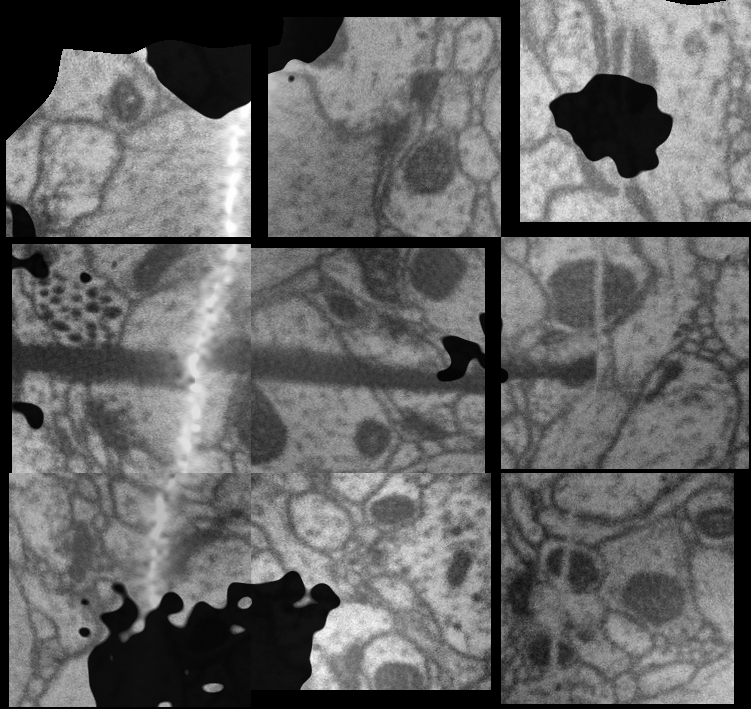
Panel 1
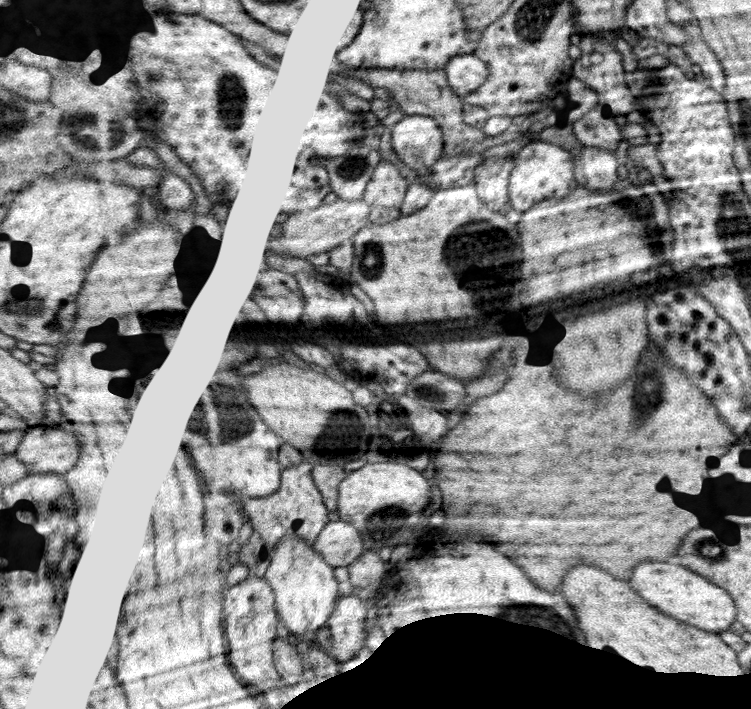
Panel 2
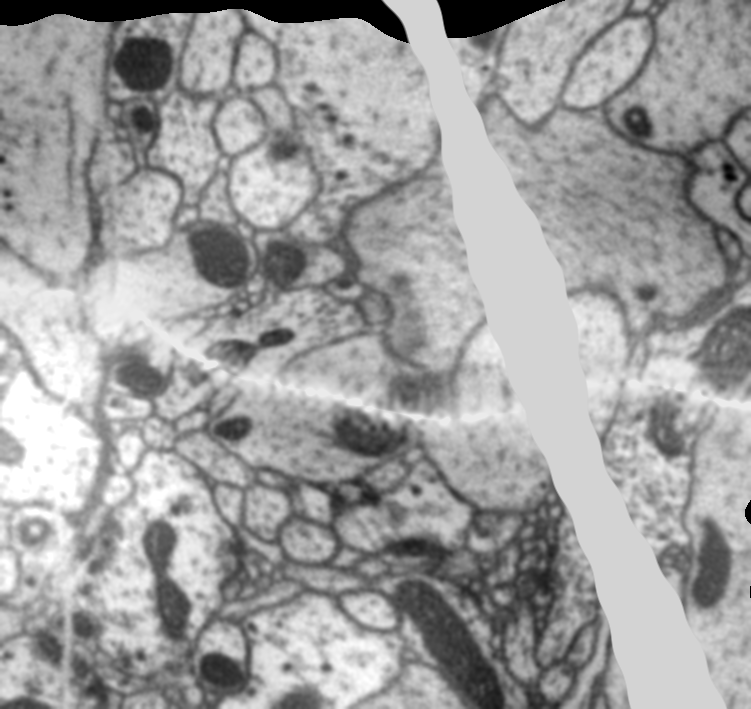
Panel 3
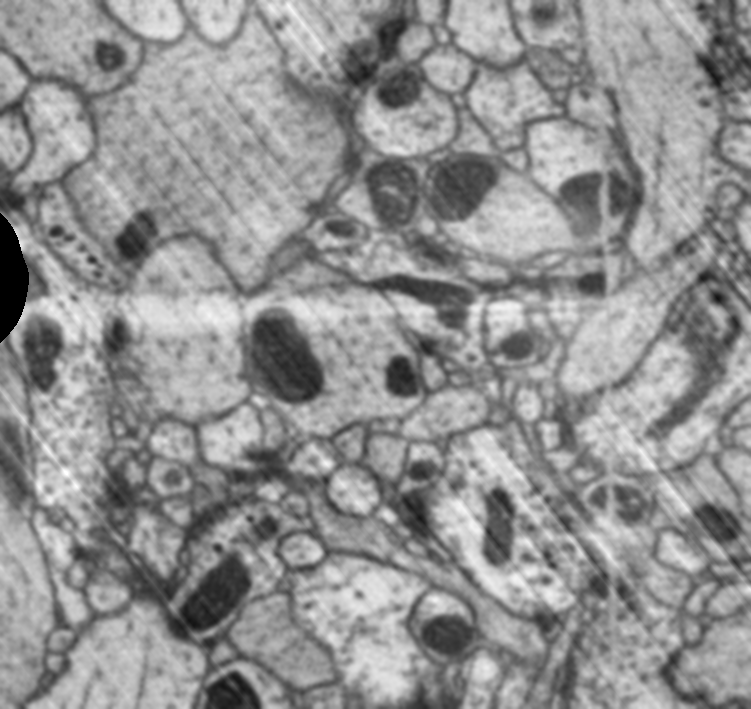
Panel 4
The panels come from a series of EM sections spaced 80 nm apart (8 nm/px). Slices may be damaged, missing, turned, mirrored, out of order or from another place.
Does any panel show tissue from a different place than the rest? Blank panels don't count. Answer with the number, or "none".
none

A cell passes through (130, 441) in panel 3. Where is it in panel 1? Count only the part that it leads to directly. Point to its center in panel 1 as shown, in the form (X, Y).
(514, 430)

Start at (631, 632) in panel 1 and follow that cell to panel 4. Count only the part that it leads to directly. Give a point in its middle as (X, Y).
(676, 550)

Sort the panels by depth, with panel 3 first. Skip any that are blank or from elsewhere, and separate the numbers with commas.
3, 4, 2, 1

